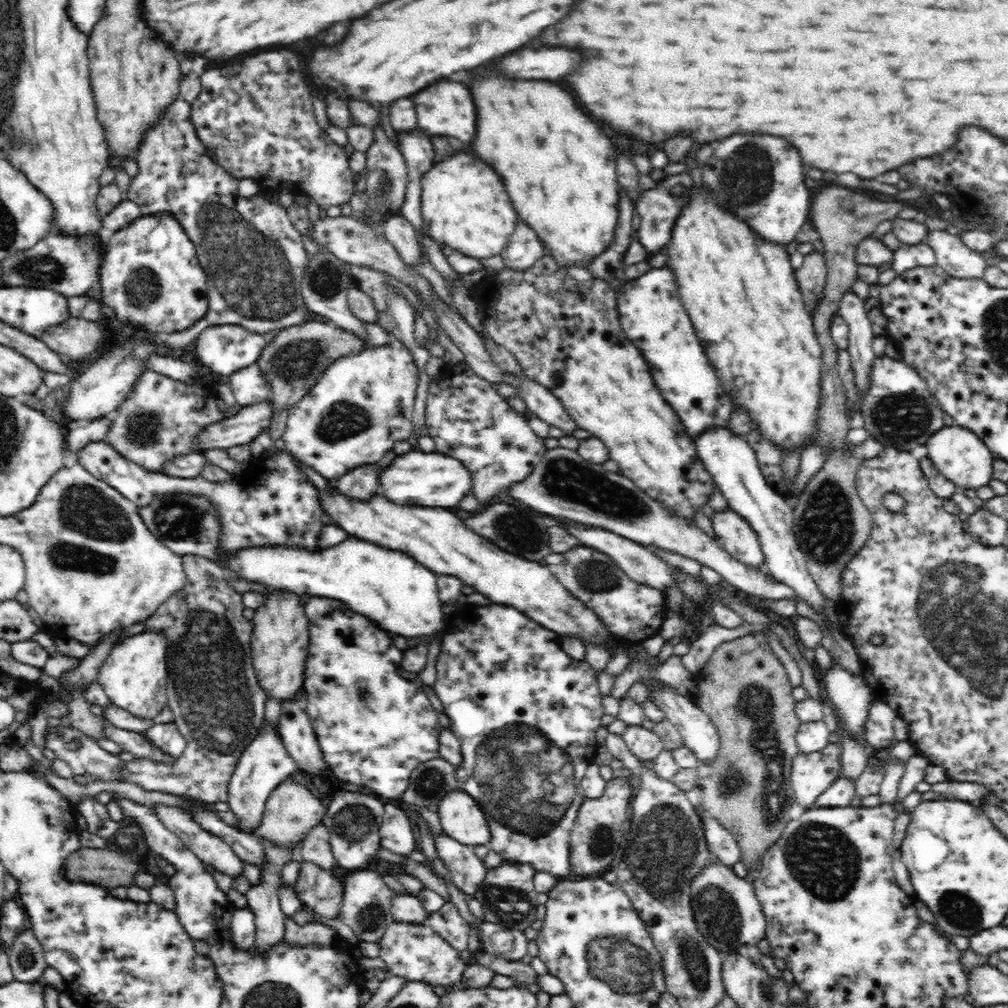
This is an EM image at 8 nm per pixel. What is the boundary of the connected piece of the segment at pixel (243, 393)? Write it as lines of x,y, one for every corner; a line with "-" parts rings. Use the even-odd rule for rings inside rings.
252,363
228,376
235,400
242,407
271,401
271,387
257,363

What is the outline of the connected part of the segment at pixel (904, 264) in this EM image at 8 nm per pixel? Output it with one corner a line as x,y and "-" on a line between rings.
901,243
897,250
893,252
892,269
897,274
906,272
912,268
934,266
937,264
935,252
928,243
904,244

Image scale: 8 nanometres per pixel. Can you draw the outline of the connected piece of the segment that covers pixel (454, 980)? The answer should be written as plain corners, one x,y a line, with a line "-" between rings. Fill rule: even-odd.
395,921
386,929
379,940
379,956
384,960
390,975
404,977
408,981
424,981
446,988
455,987
462,978
468,962
462,959
460,951
440,937
434,929
424,924
410,924

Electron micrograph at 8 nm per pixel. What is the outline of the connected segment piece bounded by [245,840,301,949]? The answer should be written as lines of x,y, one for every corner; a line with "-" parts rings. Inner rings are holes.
264,840
264,854
265,863
259,868
261,877
260,884
256,886
251,886
245,896
247,904
252,909
255,916
256,925
256,947
258,949
268,949
272,947
272,944
279,943
283,937
284,932
284,919
286,916
284,912
280,909
279,896
277,890
283,886
281,882
281,872
282,866
286,862
298,862
301,860
300,849
301,844
298,843
293,849
286,849
282,845
274,845
268,840

